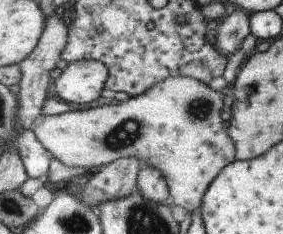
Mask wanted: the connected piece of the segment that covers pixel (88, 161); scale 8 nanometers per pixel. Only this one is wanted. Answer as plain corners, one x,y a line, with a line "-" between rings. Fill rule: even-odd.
168,77
166,81
150,87
146,93
140,94
138,96
130,96
127,100
123,102
116,103
116,105
102,104
101,106
96,106
93,108
80,109
76,111
67,111
62,115
46,115
43,117
42,123
34,127
36,137
40,139
42,145
50,151
54,158
57,158
61,163
65,165
74,165
87,167
108,167
113,166
114,163
129,159
135,167
142,167
146,165
152,167
152,169
160,169
166,177
166,181
169,183
169,192
171,195
170,201
178,205
178,207
184,207
189,212
194,214
197,210
202,207
202,201
204,201
204,195
206,191
209,190
212,182
222,173
222,170
231,163
237,160
237,147
234,145
234,139
230,137
228,133
228,127
224,131
224,119
222,119
222,107
224,107
224,95
220,91
214,91
212,87
208,86
208,83
200,81
200,79
192,79
192,77

